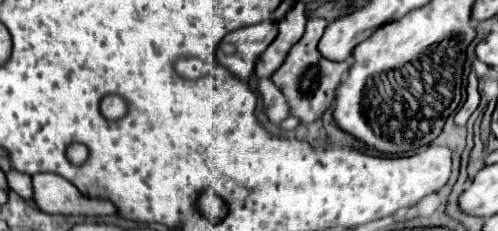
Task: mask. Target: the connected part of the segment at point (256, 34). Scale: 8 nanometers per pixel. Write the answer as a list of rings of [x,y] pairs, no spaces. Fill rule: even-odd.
[[[260,22],[254,26],[238,28],[220,42],[216,52],[218,62],[246,82],[254,74],[258,56],[270,46],[276,34],[276,22]]]

